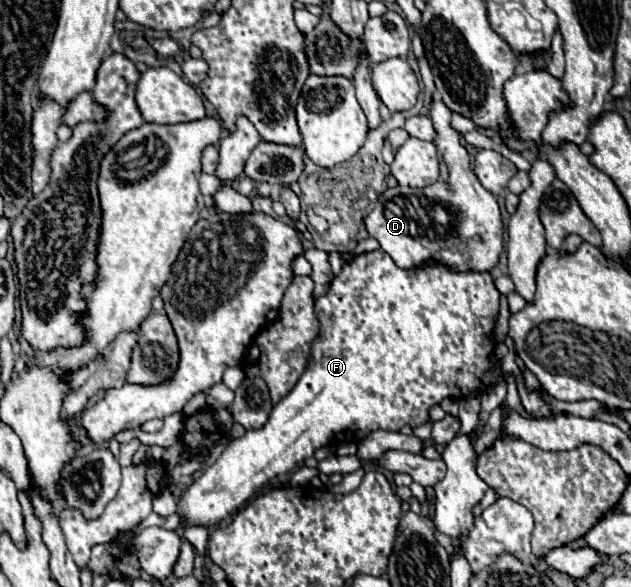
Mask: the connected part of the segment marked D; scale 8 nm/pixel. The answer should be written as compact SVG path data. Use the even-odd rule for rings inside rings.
M432 101L430 105L430 119L436 131L434 137L434 145L438 149L438 159L444 161L444 169L442 171L450 171L452 177L448 173L440 175L442 181L434 183L430 187L424 189L410 189L410 187L394 187L394 189L386 189L380 199L376 201L374 209L370 211L370 215L364 217L364 225L370 237L374 237L380 243L380 249L384 253L388 253L392 257L392 261L402 267L402 269L410 269L410 267L418 267L422 263L444 263L446 267L454 269L454 271L492 271L498 263L498 255L502 251L502 219L500 219L500 209L498 209L498 201L494 199L494 195L490 191L484 189L484 185L478 181L476 173L470 167L470 155L466 151L466 147L460 145L462 133L458 133L456 129L452 129L450 119L452 119L452 111L442 103L442 101Z

